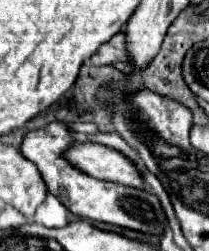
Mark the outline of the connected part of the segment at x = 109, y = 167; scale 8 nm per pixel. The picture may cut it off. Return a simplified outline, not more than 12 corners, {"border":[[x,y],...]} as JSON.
{"border":[[75,142],[63,158],[81,172],[141,188],[141,174],[121,152]]}

